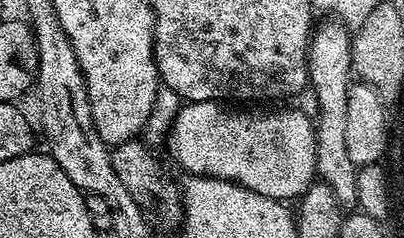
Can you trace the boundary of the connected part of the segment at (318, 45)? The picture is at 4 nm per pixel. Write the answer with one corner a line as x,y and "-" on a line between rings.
319,21
313,27
308,47
308,86
311,91
314,89
314,94
318,97
318,118
316,114
316,121
314,122
316,168
318,169
317,177
328,184
328,188
332,188
332,193
336,195
336,200
342,206
343,211
350,212
358,205
356,180
360,168
348,156
348,147
346,147
344,137
344,127
348,116
348,92
352,85
352,67
349,61
346,60
342,60
342,63
338,66
338,49
342,49
342,52
349,51
352,34
341,21
330,21
334,22

